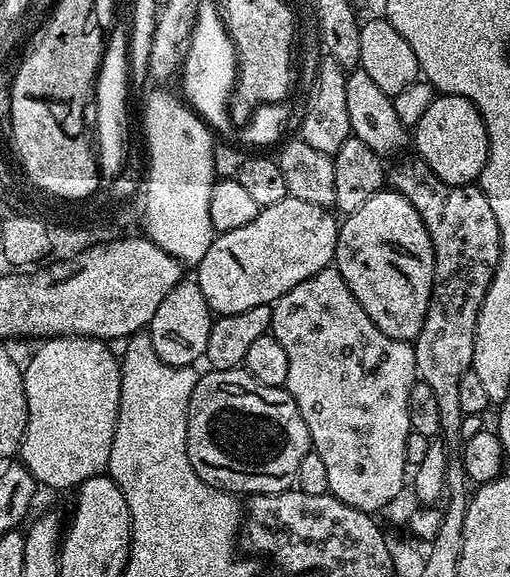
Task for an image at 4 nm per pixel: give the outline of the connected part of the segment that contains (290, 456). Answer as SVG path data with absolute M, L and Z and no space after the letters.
M244 368L209 373L199 377L188 404L186 447L196 476L235 496L291 489L304 456L312 450L296 400L283 387L260 384Z

